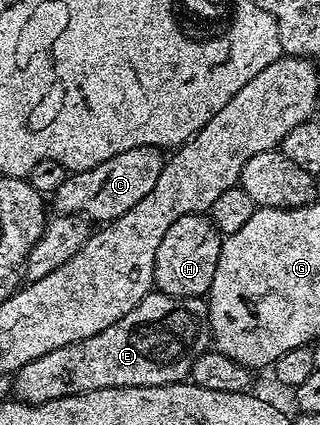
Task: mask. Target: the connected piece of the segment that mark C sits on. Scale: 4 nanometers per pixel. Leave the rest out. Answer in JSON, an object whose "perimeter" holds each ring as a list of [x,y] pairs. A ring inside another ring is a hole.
{"perimeter":[[[159,147],[128,148],[128,152],[104,160],[104,164],[96,164],[96,168],[71,173],[52,195],[53,209],[59,214],[85,215],[94,224],[114,222],[152,192],[165,163],[166,158]]]}

